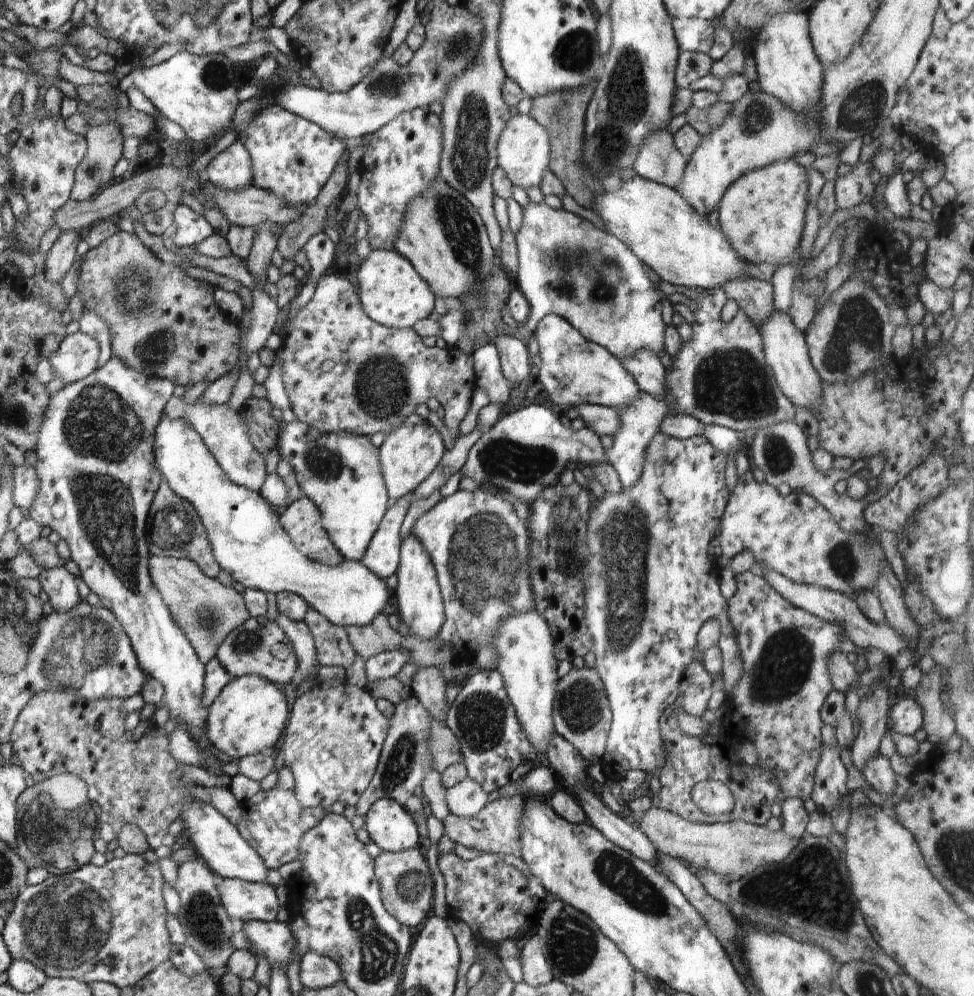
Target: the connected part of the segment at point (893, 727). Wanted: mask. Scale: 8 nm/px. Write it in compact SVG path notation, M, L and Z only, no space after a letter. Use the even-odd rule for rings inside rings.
M911 697L896 702L888 712L888 729L893 733L914 736L923 727L923 722L922 708Z

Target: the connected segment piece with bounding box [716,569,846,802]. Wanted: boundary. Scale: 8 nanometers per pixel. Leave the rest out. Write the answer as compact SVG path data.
M752 569L742 574L736 574L736 594L728 599L727 616L730 624L736 630L740 658L744 666L742 680L738 680L732 694L727 694L725 717L720 722L720 733L716 738L724 756L739 754L744 748L744 742L749 740L758 754L757 766L774 774L780 794L778 802L786 798L800 798L807 801L812 796L814 788L814 772L822 756L822 728L824 722L820 710L833 690L830 682L828 660L834 652L841 652L841 638L846 636L840 624L818 618L810 612L805 612L790 602L787 602L770 584Z

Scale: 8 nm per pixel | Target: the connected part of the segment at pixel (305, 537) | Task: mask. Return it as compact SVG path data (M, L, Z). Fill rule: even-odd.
M300 497L279 513L282 528L292 538L295 548L309 560L329 566L343 562L343 556L322 526L320 510L310 498Z

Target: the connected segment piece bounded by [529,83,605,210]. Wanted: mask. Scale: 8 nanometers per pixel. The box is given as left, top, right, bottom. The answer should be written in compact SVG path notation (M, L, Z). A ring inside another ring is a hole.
M596 83L572 88L572 90L556 90L544 96L536 96L532 99L532 116L540 126L548 130L550 144L552 144L552 158L550 158L550 170L562 180L566 193L568 193L580 206L590 208L594 206L594 196L602 194L602 181L592 179L590 174L584 170L580 158L582 158L582 144L584 144L584 130L586 110L594 96Z

